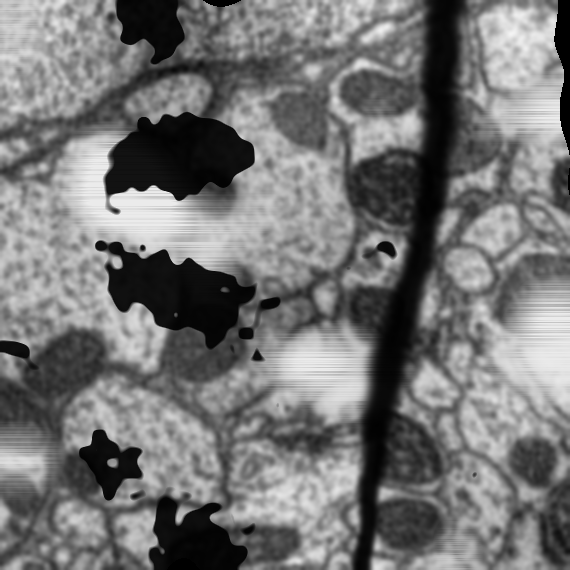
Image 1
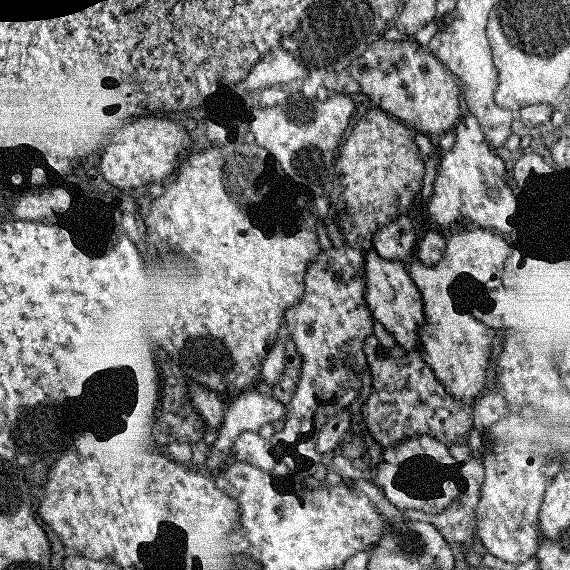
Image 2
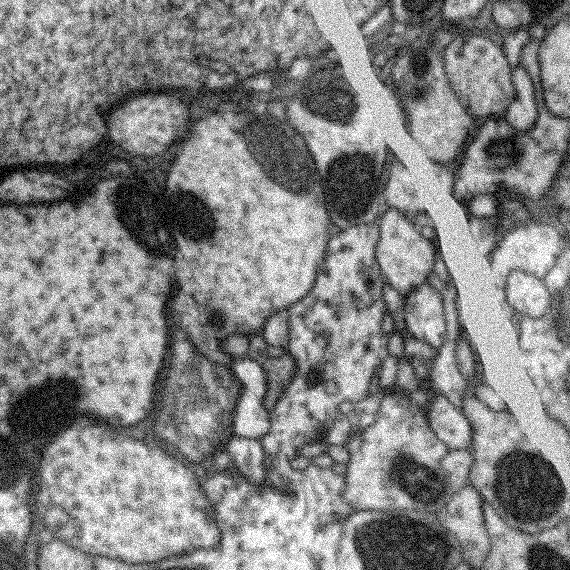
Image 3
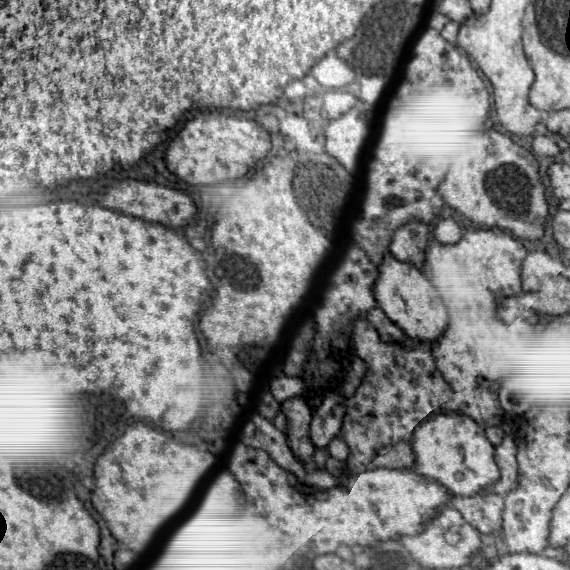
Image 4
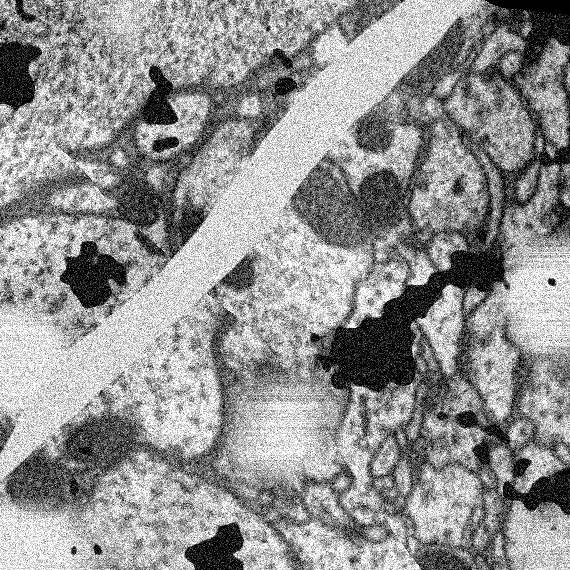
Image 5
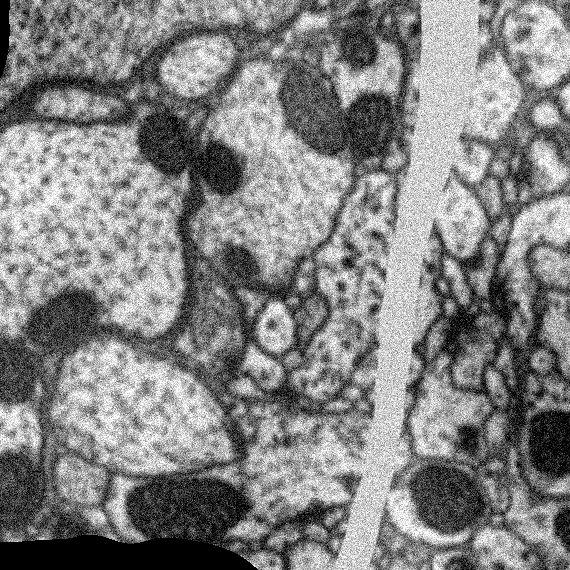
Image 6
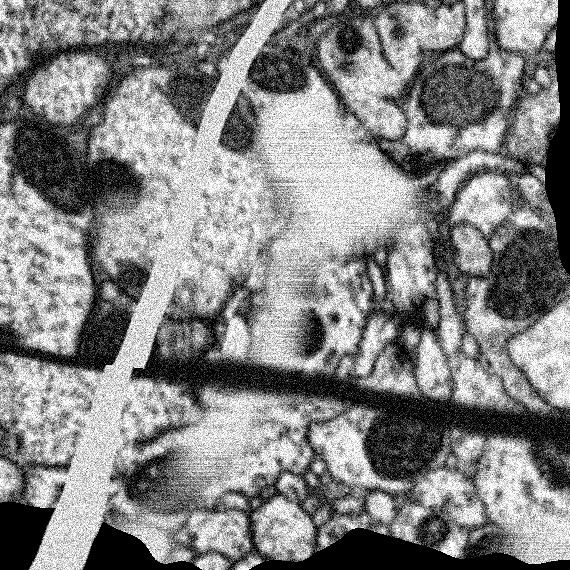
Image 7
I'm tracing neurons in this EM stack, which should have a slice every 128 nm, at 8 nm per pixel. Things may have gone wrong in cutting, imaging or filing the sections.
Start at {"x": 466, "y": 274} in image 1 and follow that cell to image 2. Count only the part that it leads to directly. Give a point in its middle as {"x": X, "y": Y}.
{"x": 504, "y": 310}

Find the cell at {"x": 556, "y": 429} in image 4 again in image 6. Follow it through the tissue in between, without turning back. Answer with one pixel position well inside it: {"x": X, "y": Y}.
{"x": 564, "y": 444}

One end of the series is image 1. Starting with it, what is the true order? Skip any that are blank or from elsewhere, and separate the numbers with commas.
1, 7, 3, 6, 5, 2, 4

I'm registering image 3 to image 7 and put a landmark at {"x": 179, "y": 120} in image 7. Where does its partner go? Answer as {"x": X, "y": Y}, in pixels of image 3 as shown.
{"x": 248, "y": 154}

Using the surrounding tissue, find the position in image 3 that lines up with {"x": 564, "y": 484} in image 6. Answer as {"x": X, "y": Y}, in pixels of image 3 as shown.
{"x": 536, "y": 527}

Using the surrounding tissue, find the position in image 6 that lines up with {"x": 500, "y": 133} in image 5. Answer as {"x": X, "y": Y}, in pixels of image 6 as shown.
{"x": 541, "y": 60}

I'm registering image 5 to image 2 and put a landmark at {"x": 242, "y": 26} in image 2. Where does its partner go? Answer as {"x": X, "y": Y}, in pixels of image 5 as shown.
{"x": 288, "y": 8}

